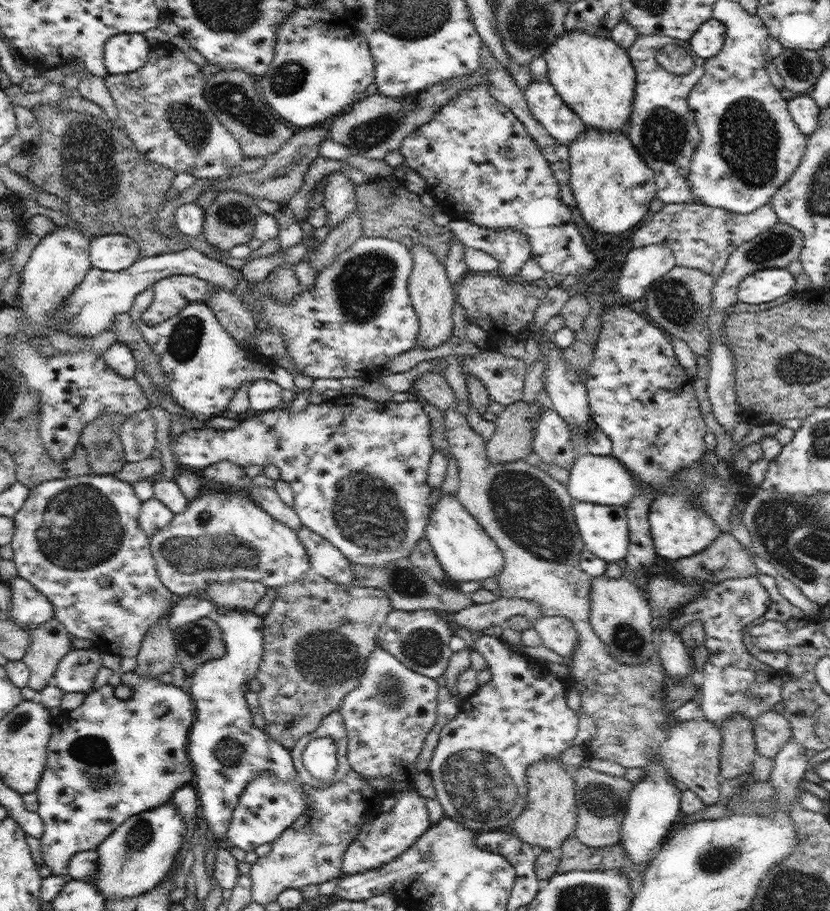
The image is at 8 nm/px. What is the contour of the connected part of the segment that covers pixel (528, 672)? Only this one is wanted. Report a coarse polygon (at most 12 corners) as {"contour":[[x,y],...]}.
{"contour":[[476,634],[491,679],[429,763],[443,812],[510,825],[527,767],[571,748],[569,688]]}

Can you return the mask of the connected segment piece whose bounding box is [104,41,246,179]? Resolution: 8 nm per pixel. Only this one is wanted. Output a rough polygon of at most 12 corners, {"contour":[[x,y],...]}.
{"contour":[[170,41],[104,79],[140,153],[197,179],[246,157]]}

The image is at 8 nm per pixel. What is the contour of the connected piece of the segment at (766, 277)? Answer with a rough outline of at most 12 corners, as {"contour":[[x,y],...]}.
{"contour":[[786,269],[758,270],[740,282],[737,298],[751,305],[791,294]]}

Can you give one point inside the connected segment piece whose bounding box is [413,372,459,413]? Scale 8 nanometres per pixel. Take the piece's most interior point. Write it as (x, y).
(434, 388)

